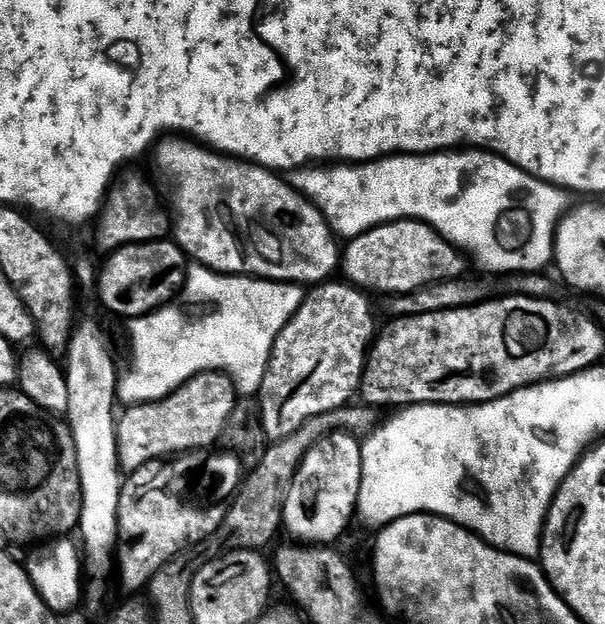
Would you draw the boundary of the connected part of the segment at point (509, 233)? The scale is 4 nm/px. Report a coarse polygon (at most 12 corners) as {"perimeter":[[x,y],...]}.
{"perimeter":[[490,150],[304,166],[336,237],[421,220],[542,273],[564,189]]}

